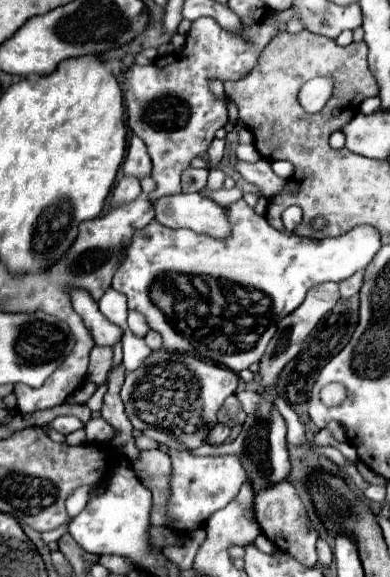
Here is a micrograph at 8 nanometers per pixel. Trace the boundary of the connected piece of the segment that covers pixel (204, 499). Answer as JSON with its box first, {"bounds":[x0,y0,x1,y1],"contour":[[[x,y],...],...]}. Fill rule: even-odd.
{"bounds":[168,451,246,531],"contour":[[[170,451],[172,457],[172,497],[168,503],[168,515],[176,519],[172,525],[176,531],[194,531],[204,527],[206,519],[236,499],[240,487],[246,483],[246,471],[238,457],[194,457],[186,451]]]}

